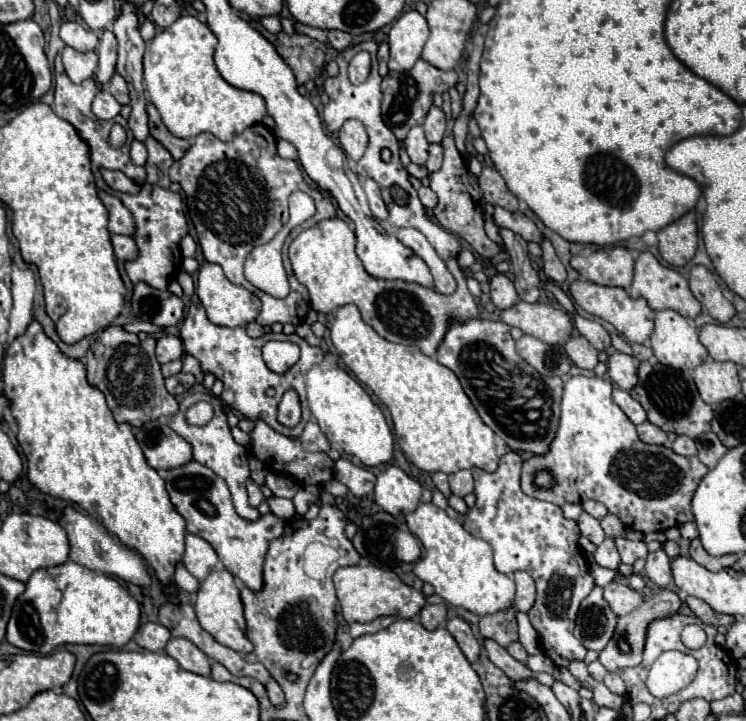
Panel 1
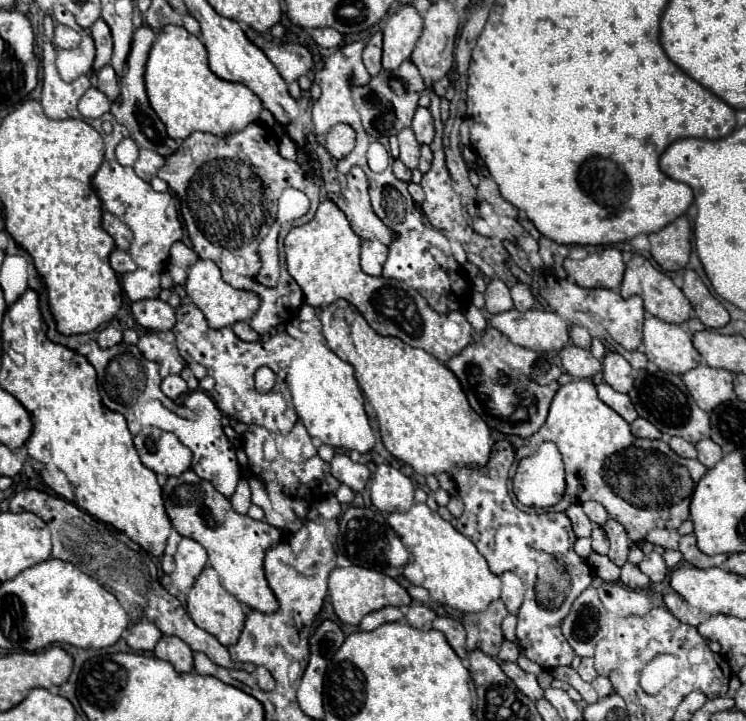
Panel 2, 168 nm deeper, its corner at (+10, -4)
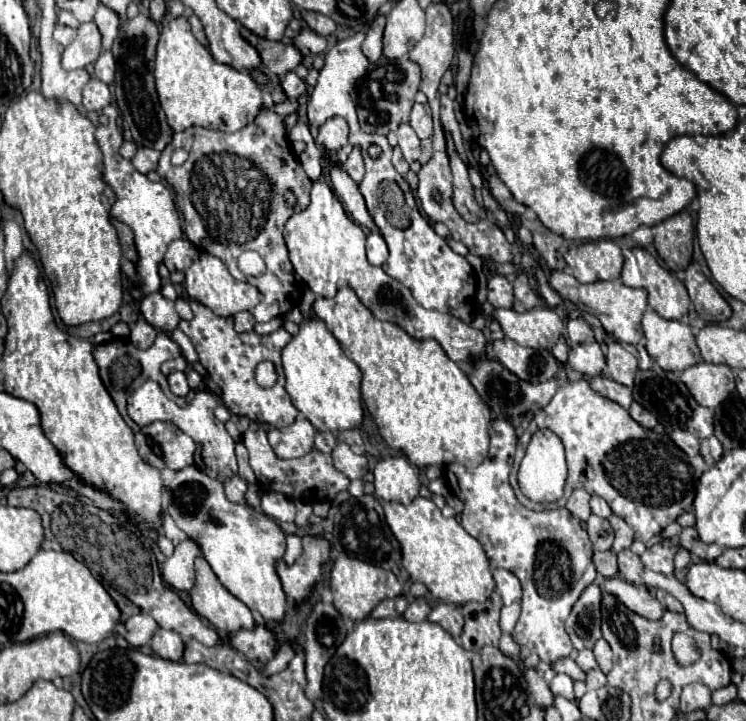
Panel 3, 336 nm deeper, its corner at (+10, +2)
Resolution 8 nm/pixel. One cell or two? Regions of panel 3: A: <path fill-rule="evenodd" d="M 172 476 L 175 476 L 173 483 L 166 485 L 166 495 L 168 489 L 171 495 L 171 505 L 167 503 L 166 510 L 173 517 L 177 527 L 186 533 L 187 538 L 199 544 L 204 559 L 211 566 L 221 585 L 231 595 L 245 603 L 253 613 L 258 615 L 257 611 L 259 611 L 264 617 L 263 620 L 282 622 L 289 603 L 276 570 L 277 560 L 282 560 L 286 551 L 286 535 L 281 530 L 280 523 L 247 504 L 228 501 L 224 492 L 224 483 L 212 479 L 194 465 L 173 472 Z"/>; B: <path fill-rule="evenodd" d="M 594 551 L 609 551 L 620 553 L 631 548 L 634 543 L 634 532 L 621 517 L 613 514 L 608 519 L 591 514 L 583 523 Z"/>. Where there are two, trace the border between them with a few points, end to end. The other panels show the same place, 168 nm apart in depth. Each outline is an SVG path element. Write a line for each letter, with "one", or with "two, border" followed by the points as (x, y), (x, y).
A: one
B: two, border (608, 519), (613, 532), (612, 549)

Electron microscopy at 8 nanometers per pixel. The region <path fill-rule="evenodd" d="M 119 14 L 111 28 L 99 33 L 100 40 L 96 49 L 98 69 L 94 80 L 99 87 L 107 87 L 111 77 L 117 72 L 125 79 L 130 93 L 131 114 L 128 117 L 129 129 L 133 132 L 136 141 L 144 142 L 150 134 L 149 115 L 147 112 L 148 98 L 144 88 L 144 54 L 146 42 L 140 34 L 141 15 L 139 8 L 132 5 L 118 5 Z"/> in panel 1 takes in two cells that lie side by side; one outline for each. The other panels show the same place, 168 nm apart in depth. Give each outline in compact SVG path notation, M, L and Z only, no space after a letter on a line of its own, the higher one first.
M118 5L119 14L111 26L118 42L118 58L116 72L125 79L130 93L131 114L128 117L129 129L133 132L136 141L144 142L150 134L149 115L147 112L148 98L144 88L144 54L146 42L140 34L141 15L139 8L132 5Z
M111 28L102 31L99 36L100 40L96 49L98 69L96 69L94 80L99 87L107 87L111 77L116 73L118 42Z

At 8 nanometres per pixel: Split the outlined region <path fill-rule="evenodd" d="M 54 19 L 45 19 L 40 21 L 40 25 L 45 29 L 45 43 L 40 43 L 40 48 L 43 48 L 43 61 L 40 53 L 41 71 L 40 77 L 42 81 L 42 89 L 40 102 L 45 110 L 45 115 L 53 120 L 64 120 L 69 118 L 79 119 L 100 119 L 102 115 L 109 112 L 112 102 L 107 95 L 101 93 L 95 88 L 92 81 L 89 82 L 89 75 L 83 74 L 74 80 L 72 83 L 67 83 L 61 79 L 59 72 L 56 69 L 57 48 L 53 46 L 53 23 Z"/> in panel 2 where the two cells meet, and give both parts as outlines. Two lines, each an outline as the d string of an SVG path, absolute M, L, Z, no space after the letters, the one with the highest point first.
M54 19L40 21L40 25L45 29L45 43L40 43L43 48L43 61L40 53L42 89L40 102L45 110L45 115L53 120L64 120L69 118L79 118L79 100L82 95L89 90L92 81L89 82L89 75L83 74L72 83L67 83L61 79L56 69L57 48L53 46L53 23Z
M91 84L89 90L79 100L78 111L83 119L100 119L110 111L111 105L112 102L107 95Z

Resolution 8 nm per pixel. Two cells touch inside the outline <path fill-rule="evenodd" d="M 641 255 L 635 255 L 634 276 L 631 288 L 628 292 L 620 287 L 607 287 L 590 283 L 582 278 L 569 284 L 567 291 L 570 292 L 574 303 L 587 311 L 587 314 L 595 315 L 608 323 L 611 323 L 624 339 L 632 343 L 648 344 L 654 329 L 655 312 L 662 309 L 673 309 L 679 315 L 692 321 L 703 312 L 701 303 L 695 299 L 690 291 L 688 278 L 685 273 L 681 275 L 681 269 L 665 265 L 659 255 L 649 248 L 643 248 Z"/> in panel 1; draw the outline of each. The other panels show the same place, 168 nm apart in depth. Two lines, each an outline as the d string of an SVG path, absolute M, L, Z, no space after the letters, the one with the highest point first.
M643 248L644 250L641 255L637 253L635 255L635 264L634 264L634 276L631 283L631 288L628 290L628 294L632 298L641 297L647 301L647 305L654 312L662 309L673 309L677 311L679 315L687 318L692 321L695 320L697 315L700 315L703 312L701 303L695 299L690 291L688 284L688 278L685 273L681 275L681 269L676 269L672 266L665 265L659 255L653 252L654 255L651 255L649 248Z
M582 278L569 284L566 289L570 292L574 303L587 311L587 314L595 315L608 323L611 323L624 339L632 343L648 344L654 329L654 310L649 308L647 301L641 297L632 298L625 289L620 287L607 287L590 283Z

